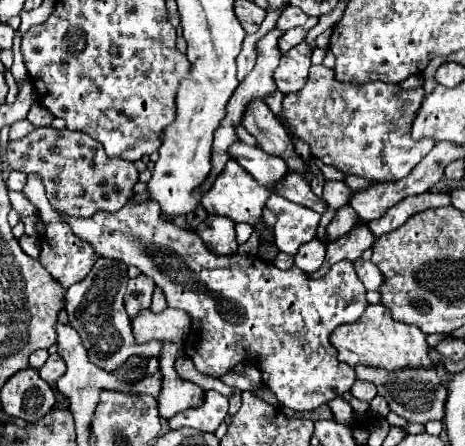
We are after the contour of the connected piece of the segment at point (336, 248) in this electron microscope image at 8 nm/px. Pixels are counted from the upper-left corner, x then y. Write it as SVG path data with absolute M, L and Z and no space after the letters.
M366 221L356 223L356 227L352 227L352 231L350 231L348 235L340 237L340 239L336 239L336 241L332 241L332 243L328 243L326 259L324 259L322 267L318 269L316 277L324 275L324 273L326 273L334 263L338 263L338 261L344 261L344 259L356 261L356 259L362 255L364 249L370 249L370 247L372 247L374 241L376 241L376 237L374 237L374 233L370 231L368 223L366 223Z

